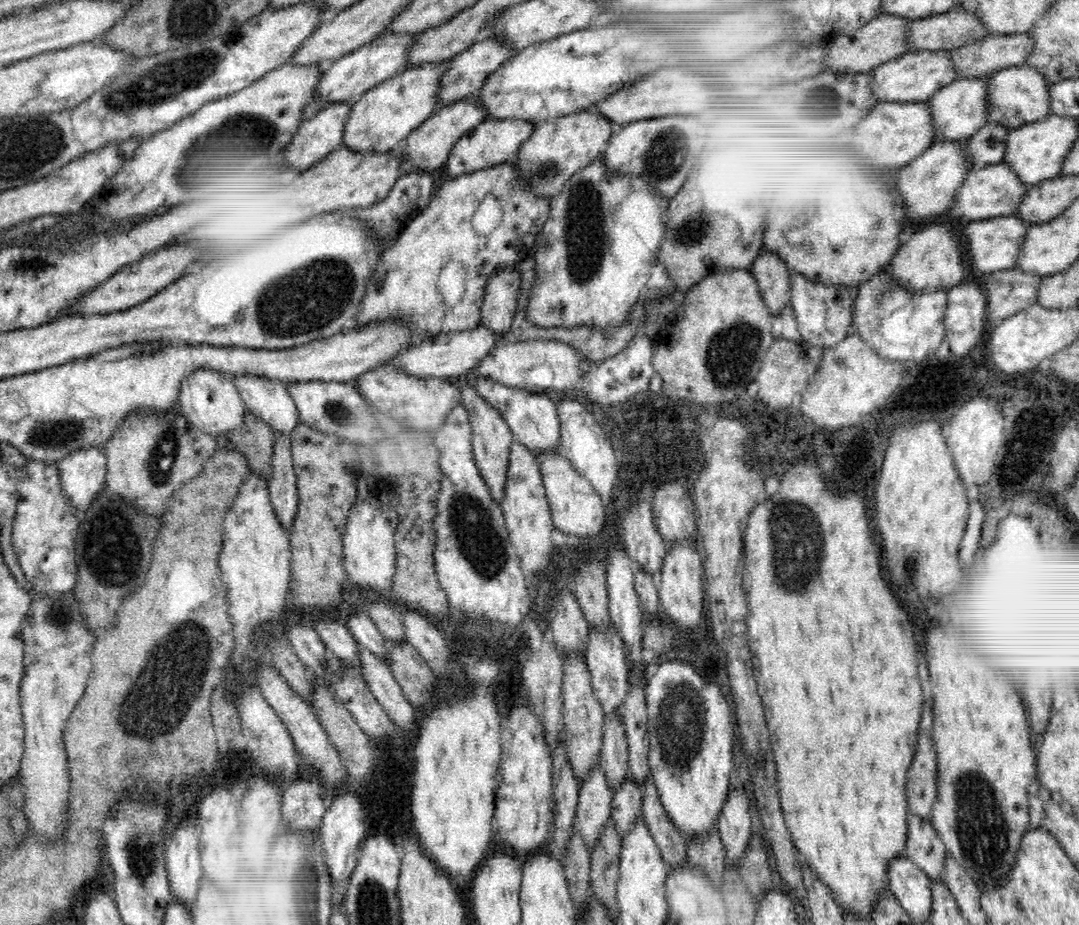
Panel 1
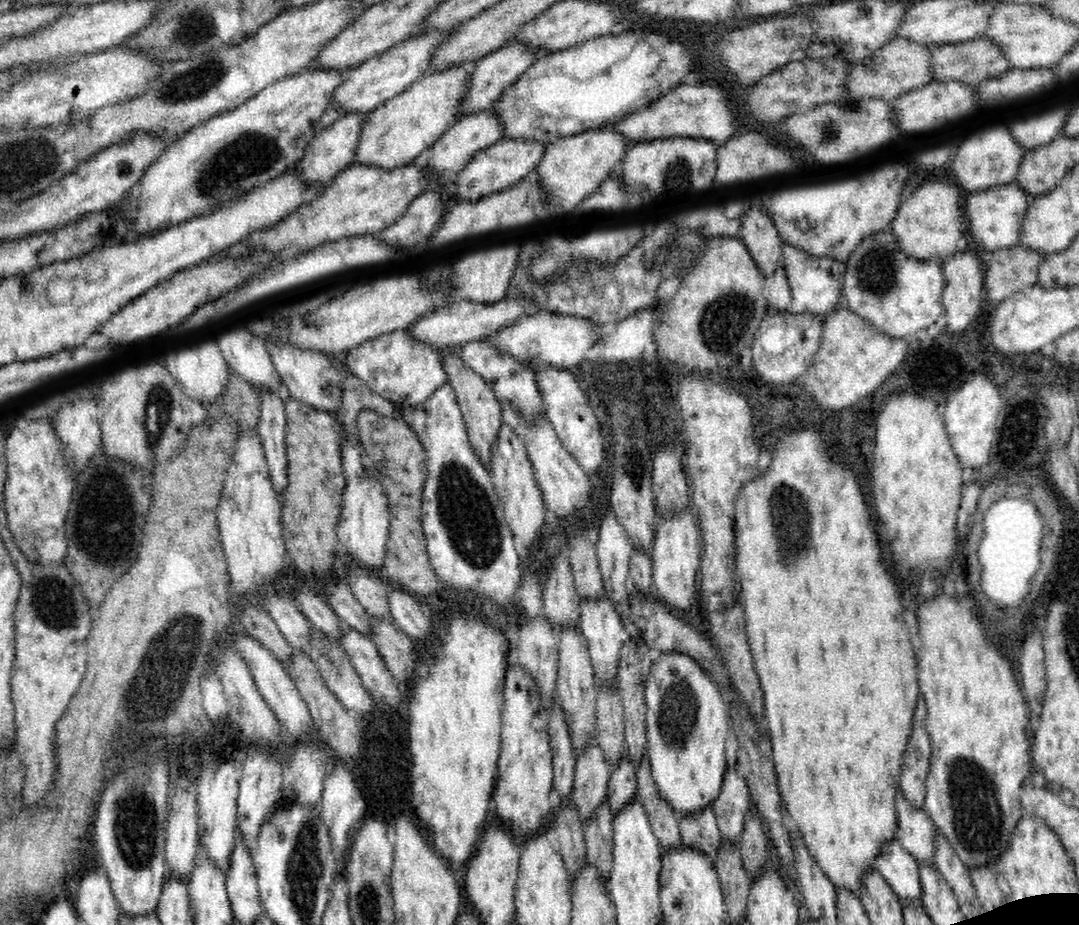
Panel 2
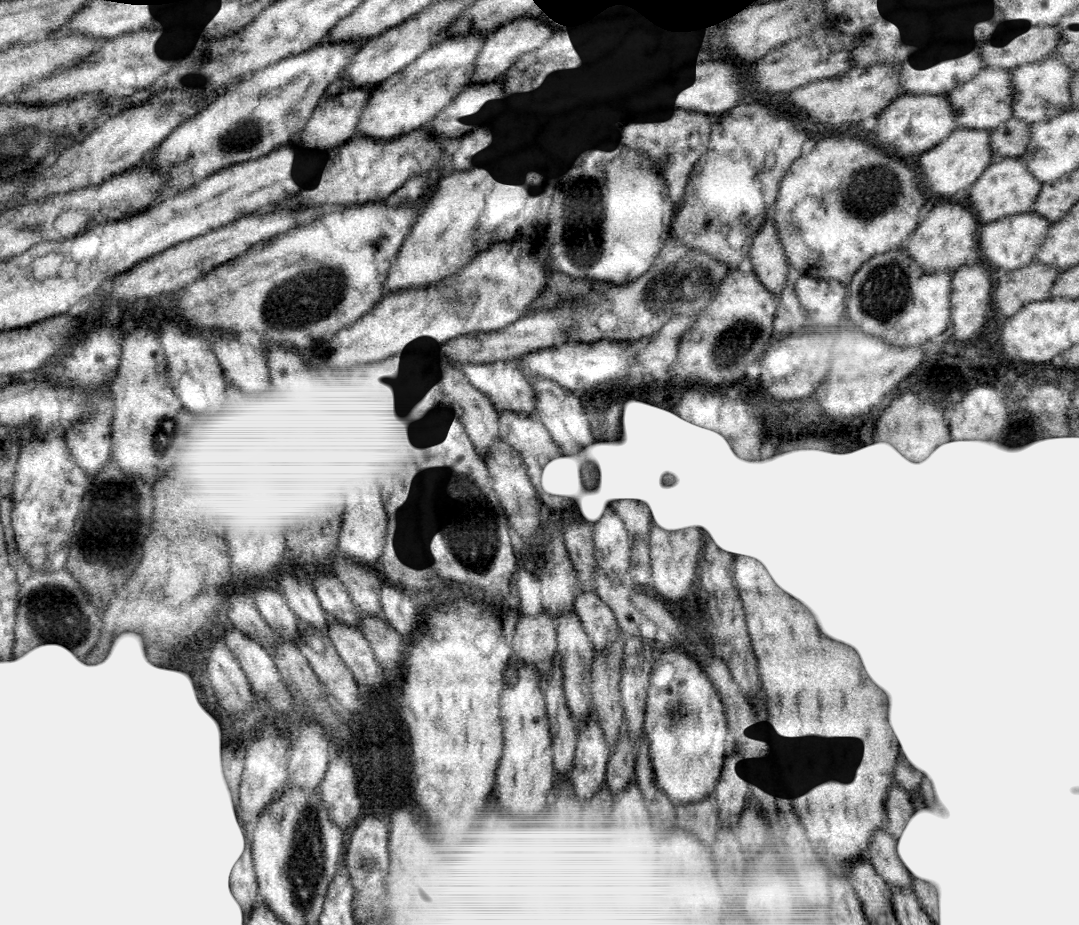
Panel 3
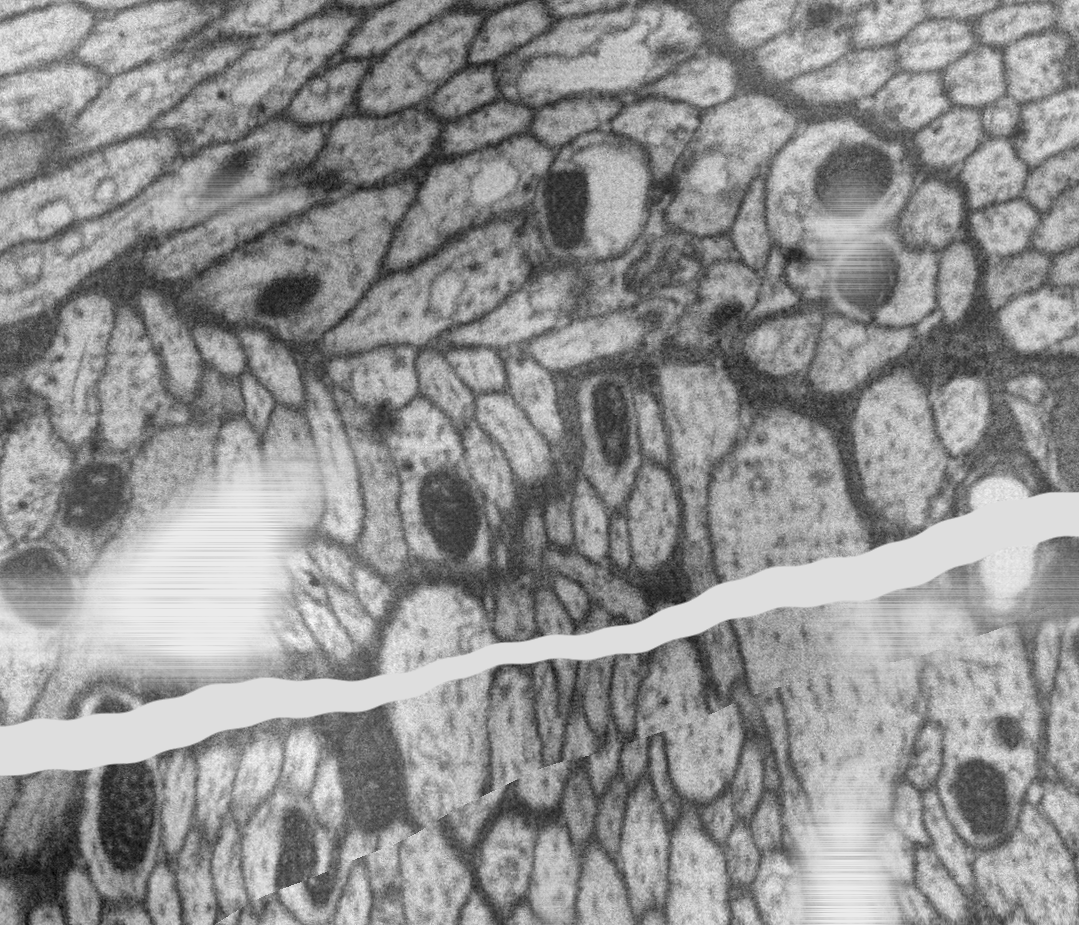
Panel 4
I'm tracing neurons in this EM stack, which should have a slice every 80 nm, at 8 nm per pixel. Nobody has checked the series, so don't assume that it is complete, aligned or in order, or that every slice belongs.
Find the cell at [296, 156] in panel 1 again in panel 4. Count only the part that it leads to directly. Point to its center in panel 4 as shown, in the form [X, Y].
[343, 81]

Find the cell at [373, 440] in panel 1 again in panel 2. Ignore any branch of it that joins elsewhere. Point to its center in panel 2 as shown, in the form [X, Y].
[311, 378]

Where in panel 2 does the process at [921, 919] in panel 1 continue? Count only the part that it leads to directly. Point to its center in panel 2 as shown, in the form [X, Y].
[896, 864]

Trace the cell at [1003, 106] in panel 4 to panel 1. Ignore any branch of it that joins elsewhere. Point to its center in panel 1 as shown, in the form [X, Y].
[988, 147]

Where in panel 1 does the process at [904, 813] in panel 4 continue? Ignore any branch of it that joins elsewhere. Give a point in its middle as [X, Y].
[925, 848]

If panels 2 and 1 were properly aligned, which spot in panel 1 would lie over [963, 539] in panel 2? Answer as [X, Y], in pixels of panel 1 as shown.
[966, 551]

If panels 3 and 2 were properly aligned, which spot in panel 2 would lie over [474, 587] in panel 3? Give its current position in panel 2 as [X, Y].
[472, 579]

